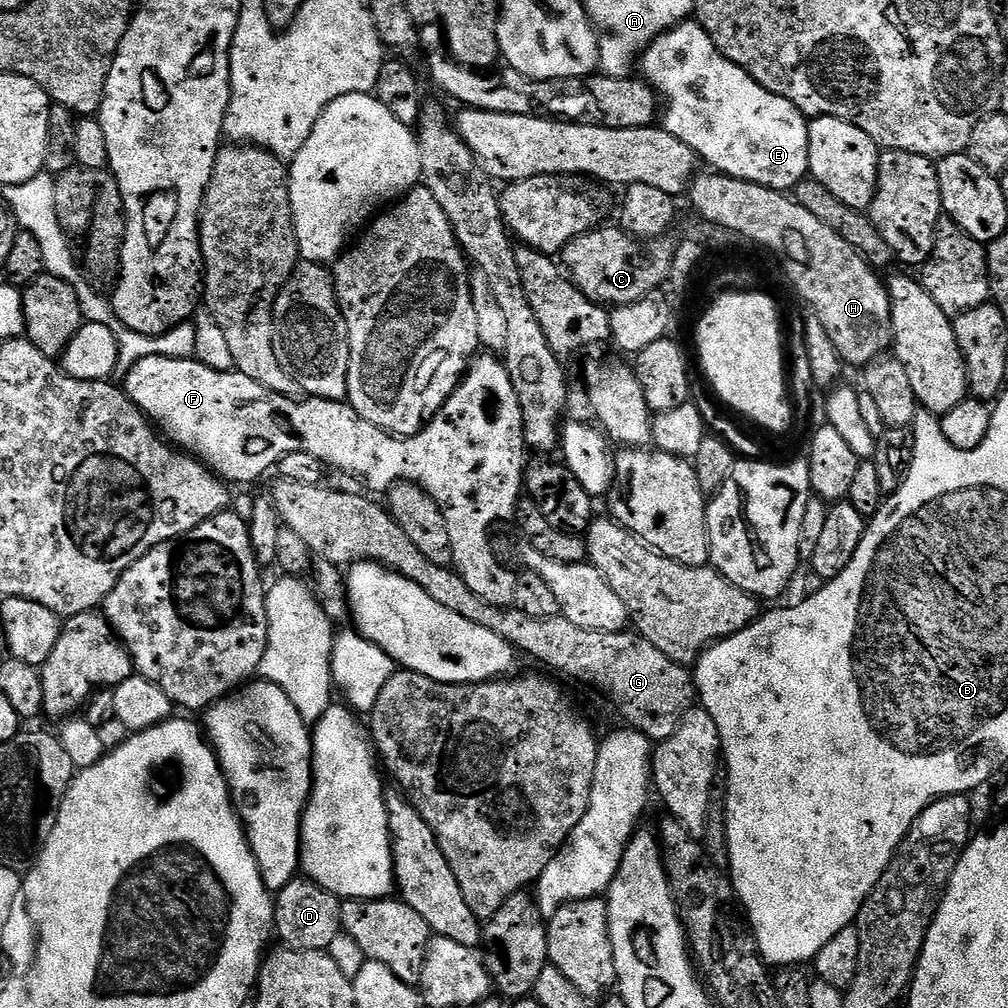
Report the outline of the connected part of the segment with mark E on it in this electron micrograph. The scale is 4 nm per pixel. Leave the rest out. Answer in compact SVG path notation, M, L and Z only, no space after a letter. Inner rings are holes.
M685 22L663 32L649 48L644 49L638 68L644 71L643 79L662 97L663 128L674 134L678 142L686 142L703 163L705 160L709 164L709 169L782 193L795 189L809 175L809 121L804 113L786 102L786 98L770 94L770 90L754 82L742 66L723 56L701 24Z

